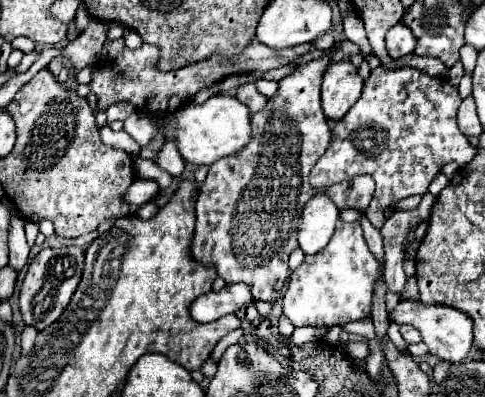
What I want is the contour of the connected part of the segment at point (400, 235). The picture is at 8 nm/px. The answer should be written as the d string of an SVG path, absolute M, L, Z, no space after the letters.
M425 194L421 204L415 210L399 210L393 212L385 226L381 228L383 234L383 242L385 242L385 284L387 290L393 290L395 294L401 294L403 286L405 286L405 272L403 272L403 262L405 262L405 254L403 254L403 242L407 240L409 232L421 222L427 220L433 208L433 194Z

